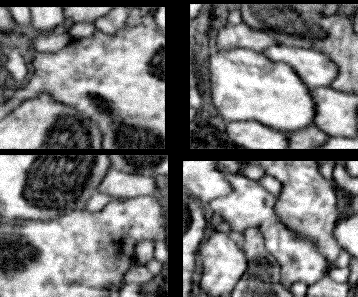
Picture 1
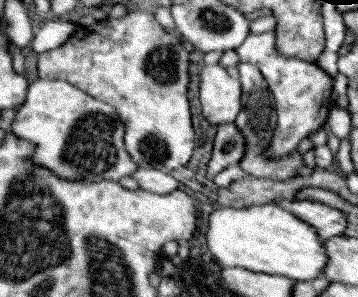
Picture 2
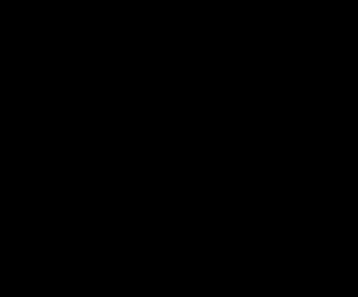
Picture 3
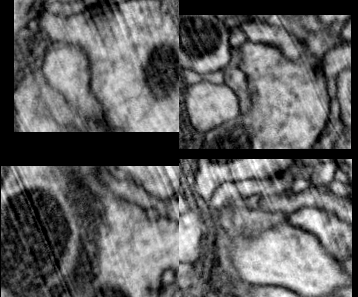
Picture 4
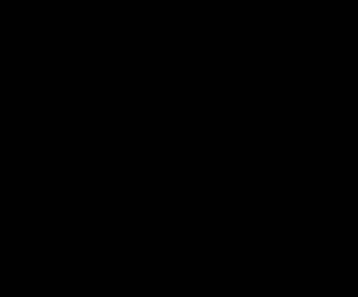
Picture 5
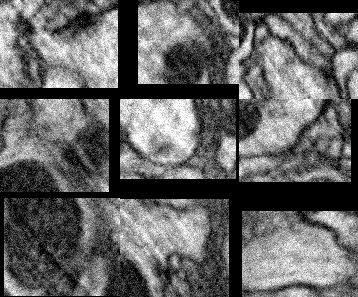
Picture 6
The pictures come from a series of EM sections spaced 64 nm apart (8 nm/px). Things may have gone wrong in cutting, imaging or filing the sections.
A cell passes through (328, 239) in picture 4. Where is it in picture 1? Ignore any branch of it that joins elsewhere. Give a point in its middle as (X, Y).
(317, 71)

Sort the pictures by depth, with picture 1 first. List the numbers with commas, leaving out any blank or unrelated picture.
1, 2, 6, 4

